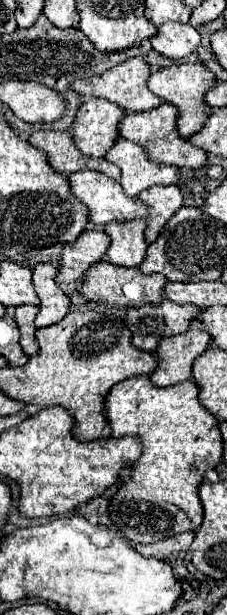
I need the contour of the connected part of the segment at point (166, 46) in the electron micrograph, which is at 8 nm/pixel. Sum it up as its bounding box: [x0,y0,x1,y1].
[151,24,201,58]

